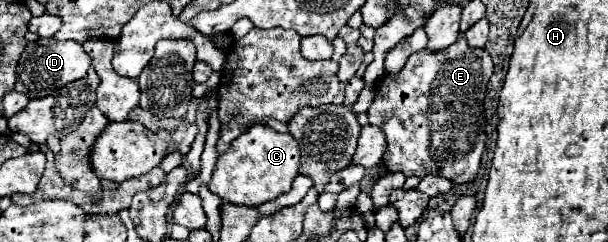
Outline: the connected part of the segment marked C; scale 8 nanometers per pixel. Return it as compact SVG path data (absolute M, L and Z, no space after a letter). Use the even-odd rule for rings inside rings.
M253 124L247 132L233 140L231 148L217 158L209 190L231 204L263 204L291 190L291 182L299 170L299 148L295 138L275 132L267 124Z

